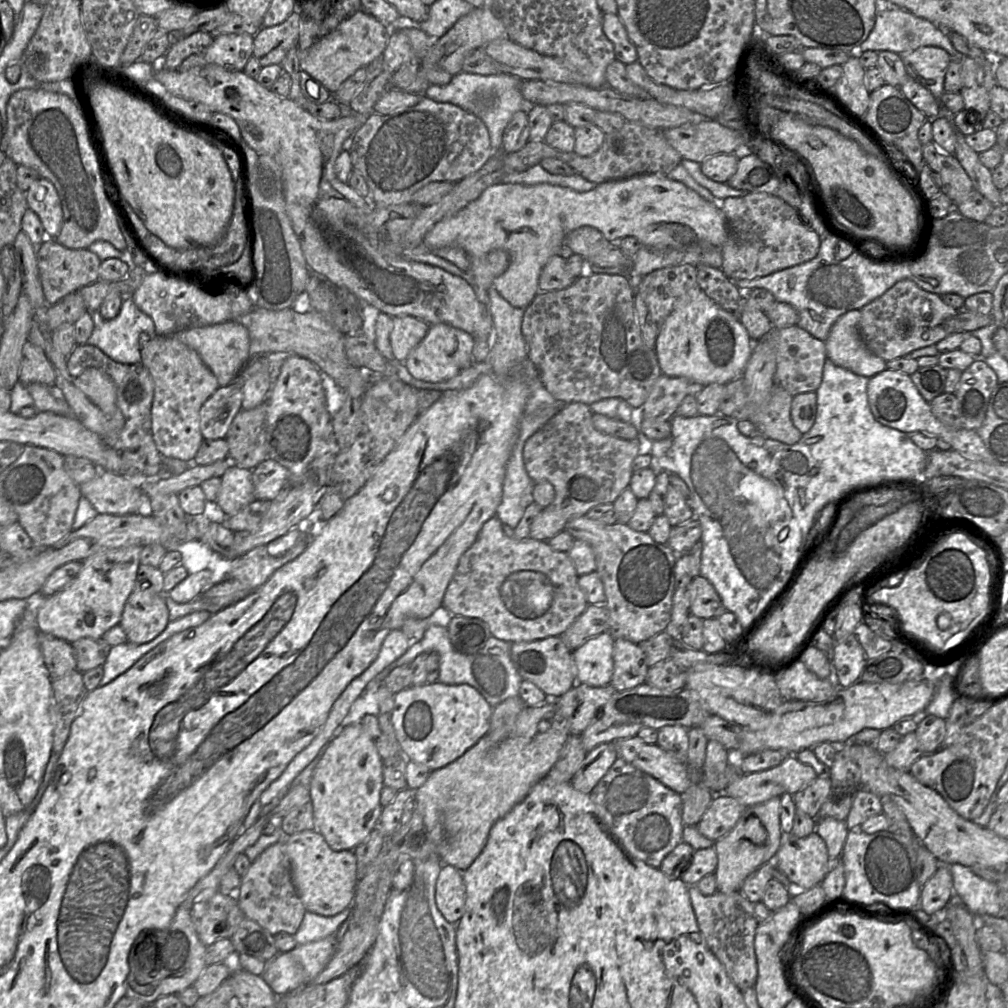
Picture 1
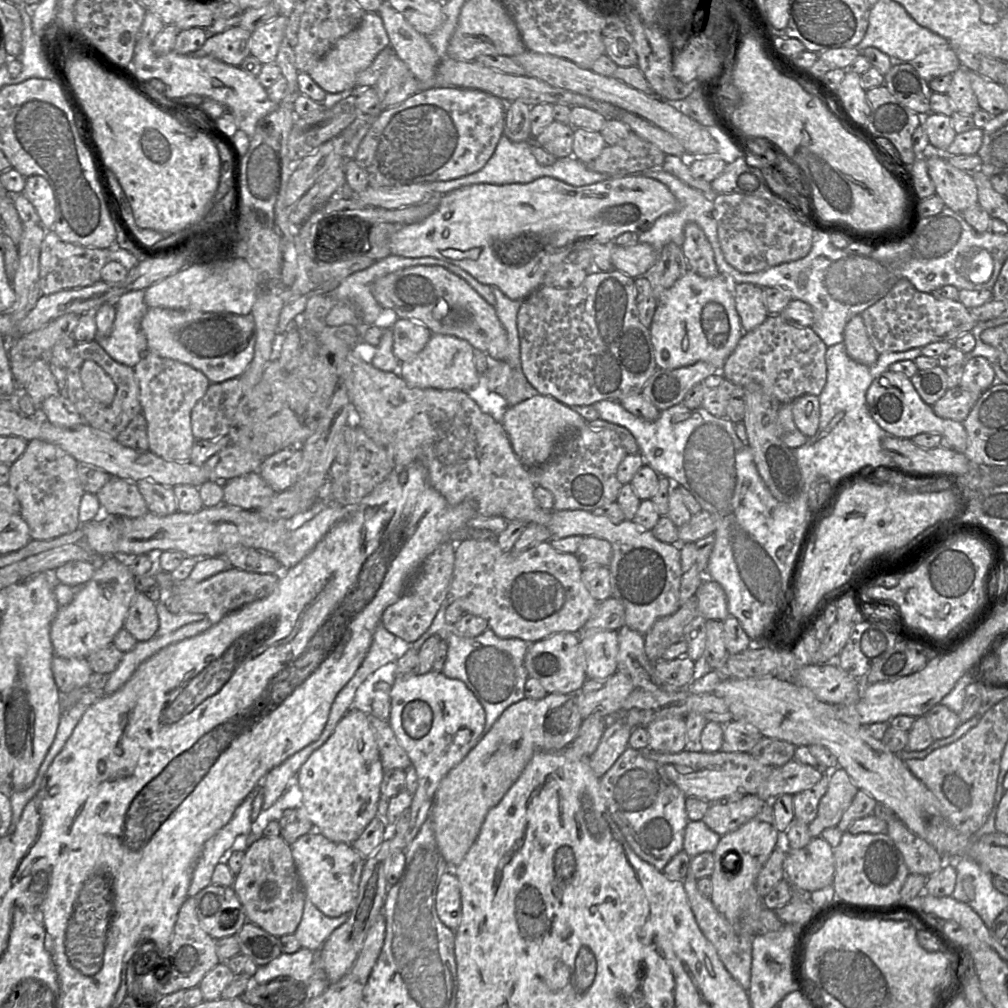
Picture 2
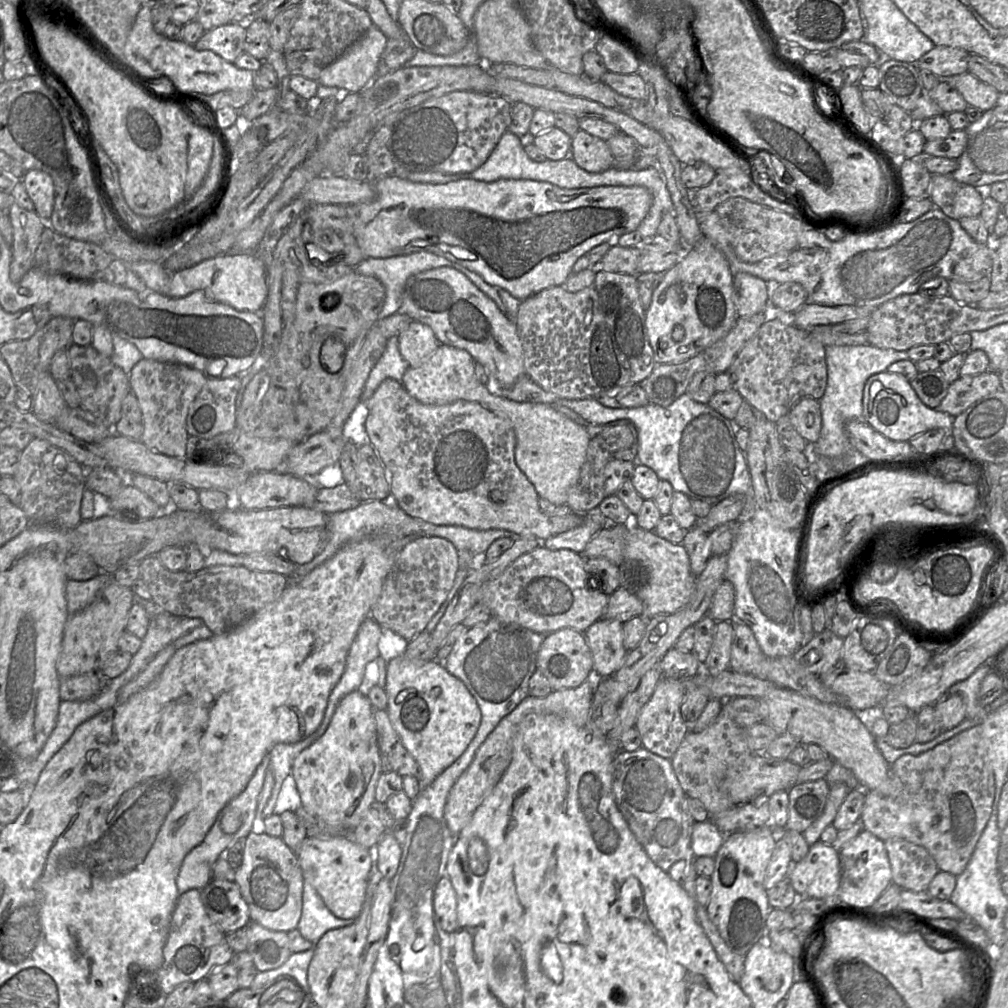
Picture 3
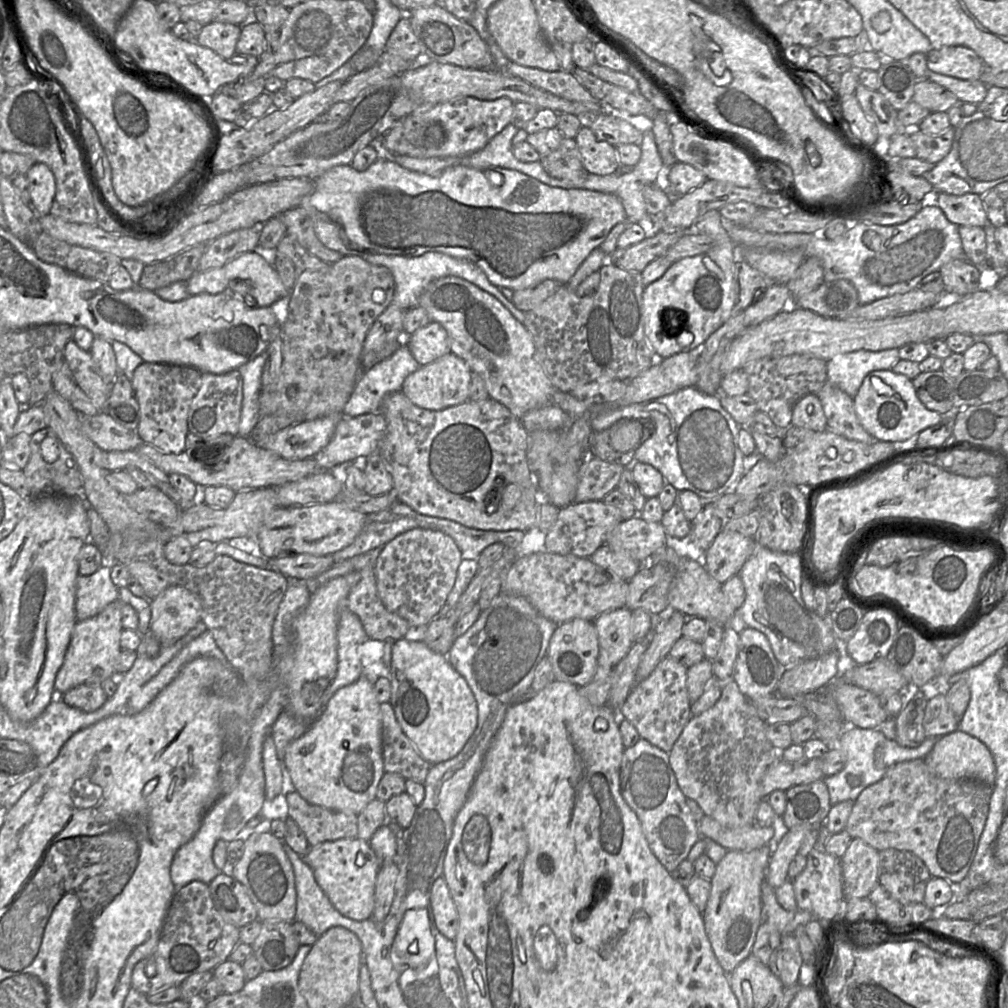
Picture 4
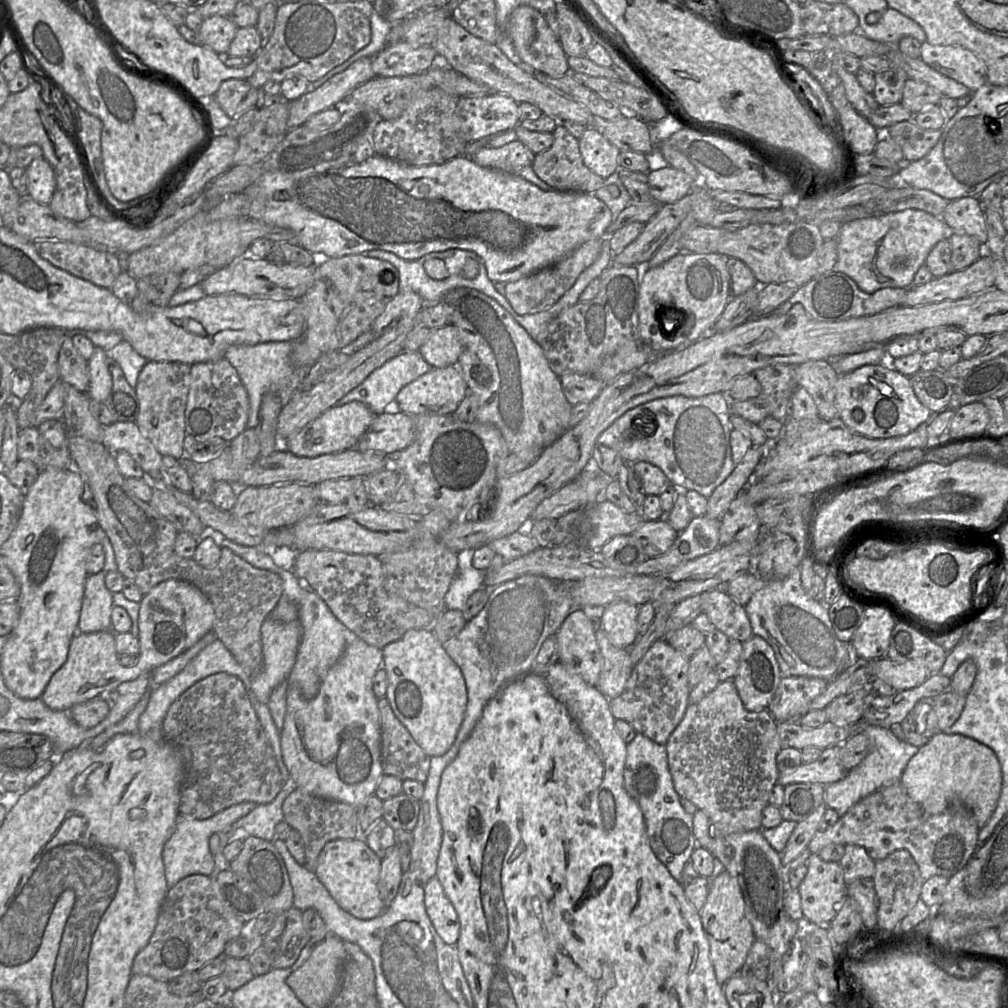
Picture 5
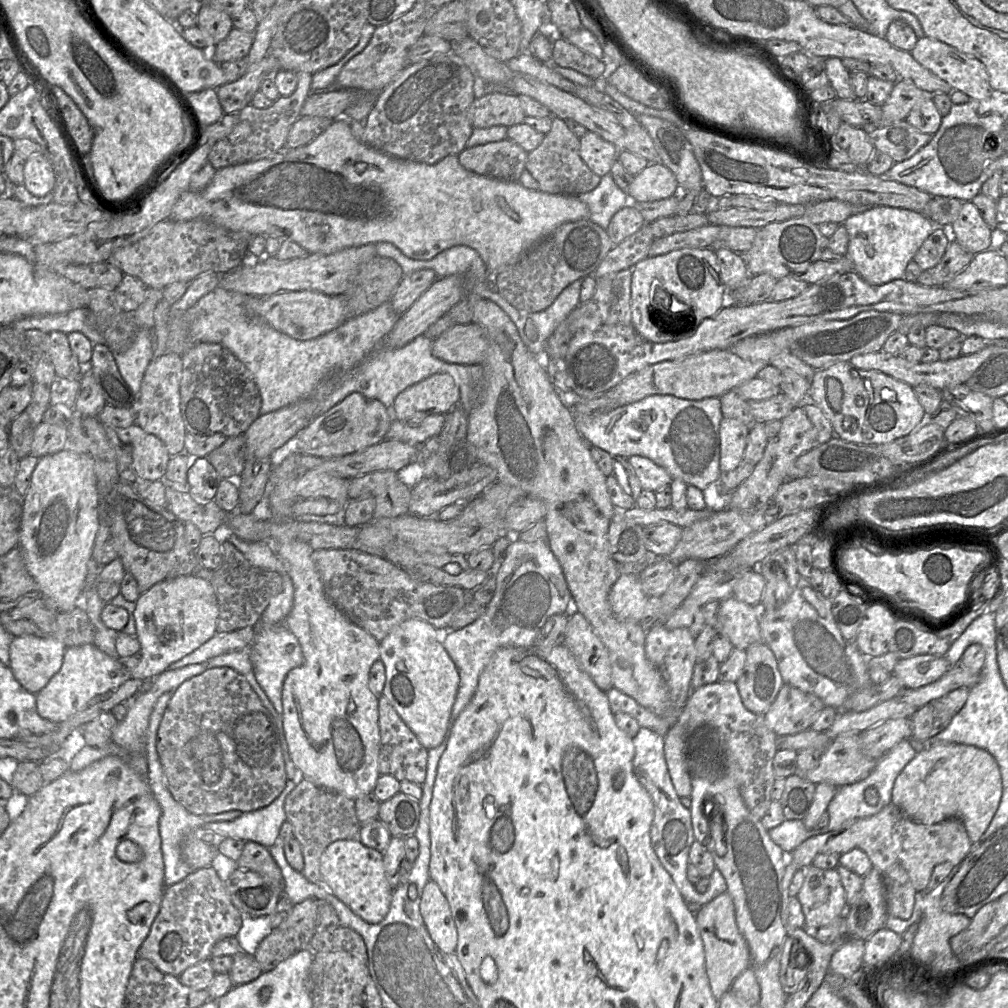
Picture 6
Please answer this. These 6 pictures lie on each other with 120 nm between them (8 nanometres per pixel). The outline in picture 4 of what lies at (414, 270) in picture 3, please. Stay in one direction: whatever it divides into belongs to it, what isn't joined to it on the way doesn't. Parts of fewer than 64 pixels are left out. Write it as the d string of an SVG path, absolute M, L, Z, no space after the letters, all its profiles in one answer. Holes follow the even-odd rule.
M426 252L416 257L373 254L363 256L362 258L370 264L385 266L392 272L395 280L395 293L390 304L394 304L403 310L418 307L419 299L427 286L432 281L446 276L456 276L471 282L494 296L509 312L511 309L515 309L514 304L505 298L505 296L500 292L500 289L488 280L483 270L476 264L469 261L457 259L441 252Z

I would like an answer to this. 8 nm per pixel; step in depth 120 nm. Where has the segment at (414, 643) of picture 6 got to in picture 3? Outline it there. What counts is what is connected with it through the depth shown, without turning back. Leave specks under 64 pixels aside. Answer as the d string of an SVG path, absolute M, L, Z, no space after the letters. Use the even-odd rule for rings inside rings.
M405 655L393 658L388 664L385 690L391 724L419 765L421 790L466 750L480 726L480 708L465 684L438 660L414 662Z

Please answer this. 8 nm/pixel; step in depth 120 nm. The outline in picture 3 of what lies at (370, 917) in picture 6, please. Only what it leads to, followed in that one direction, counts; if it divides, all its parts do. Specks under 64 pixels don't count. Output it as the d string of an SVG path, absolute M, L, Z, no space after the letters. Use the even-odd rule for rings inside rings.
M311 836L306 837L294 852L304 881L313 886L327 908L340 919L356 919L374 867L374 850L359 845L350 836Z

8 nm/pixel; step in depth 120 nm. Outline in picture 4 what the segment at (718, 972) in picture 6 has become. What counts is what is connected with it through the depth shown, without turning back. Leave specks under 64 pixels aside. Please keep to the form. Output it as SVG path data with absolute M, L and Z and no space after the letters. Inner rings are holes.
M766 845L750 852L727 851L711 878L711 890L702 913L707 937L723 970L728 974L746 959L763 922L761 886L766 881L767 866L773 853Z

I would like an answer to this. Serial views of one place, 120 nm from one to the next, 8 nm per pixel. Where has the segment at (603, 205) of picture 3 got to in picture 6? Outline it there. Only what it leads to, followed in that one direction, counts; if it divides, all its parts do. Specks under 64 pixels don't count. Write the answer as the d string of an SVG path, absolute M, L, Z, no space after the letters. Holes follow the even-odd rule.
M343 117L333 120L331 125L310 143L295 147L283 148L276 154L257 161L228 166L216 171L210 183L200 192L187 190L174 204L169 219L189 221L205 218L216 225L236 232L246 232L252 236L275 236L289 239L301 245L312 254L331 254L339 250L370 243L389 242L396 246L404 255L415 260L429 260L442 251L457 245L464 245L476 250L490 273L518 260L541 239L549 235L565 222L577 221L589 217L587 205L577 196L565 194L549 194L540 190L524 187L519 181L506 181L478 175L465 169L458 160L458 155L449 155L434 164L405 160L378 151L366 143L358 141L352 134L349 121Z

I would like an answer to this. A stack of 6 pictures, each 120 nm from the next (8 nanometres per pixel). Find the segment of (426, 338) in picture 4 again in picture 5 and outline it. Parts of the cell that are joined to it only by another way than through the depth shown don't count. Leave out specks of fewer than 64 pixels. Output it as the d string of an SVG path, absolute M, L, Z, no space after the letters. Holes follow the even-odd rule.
M453 325L432 330L428 339L418 349L421 356L433 368L450 365L458 367L458 360L462 350L463 347L458 330Z

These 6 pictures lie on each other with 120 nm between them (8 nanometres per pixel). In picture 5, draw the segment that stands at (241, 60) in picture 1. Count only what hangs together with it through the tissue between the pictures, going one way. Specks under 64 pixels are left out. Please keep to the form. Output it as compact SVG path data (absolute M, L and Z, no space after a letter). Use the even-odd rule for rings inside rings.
M213 15L203 19L199 34L201 43L219 55L227 55L238 27L227 16Z

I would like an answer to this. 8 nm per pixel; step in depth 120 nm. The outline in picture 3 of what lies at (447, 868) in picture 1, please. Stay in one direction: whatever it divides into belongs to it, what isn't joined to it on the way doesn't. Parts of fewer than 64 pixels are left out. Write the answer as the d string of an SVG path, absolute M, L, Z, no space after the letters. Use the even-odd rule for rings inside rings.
M444 875L435 887L433 910L442 929L453 933L457 927L457 896L447 875Z

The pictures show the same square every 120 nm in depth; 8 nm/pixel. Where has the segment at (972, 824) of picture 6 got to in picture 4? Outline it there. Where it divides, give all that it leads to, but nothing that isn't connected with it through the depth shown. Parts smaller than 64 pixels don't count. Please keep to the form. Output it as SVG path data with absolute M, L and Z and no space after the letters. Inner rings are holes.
M959 730L940 737L924 757L924 761L941 778L969 779L994 786L996 769L991 752L980 740Z

